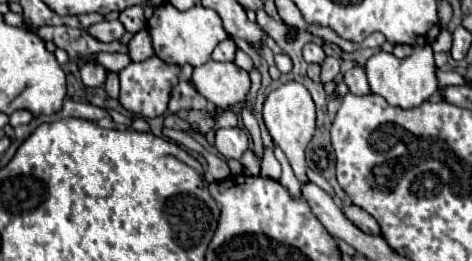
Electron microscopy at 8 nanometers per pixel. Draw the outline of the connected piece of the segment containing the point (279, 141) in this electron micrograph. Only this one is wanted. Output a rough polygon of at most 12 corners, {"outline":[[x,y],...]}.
{"outline":[[295,80],[265,98],[263,120],[297,180],[307,184],[305,146],[315,104]]}

